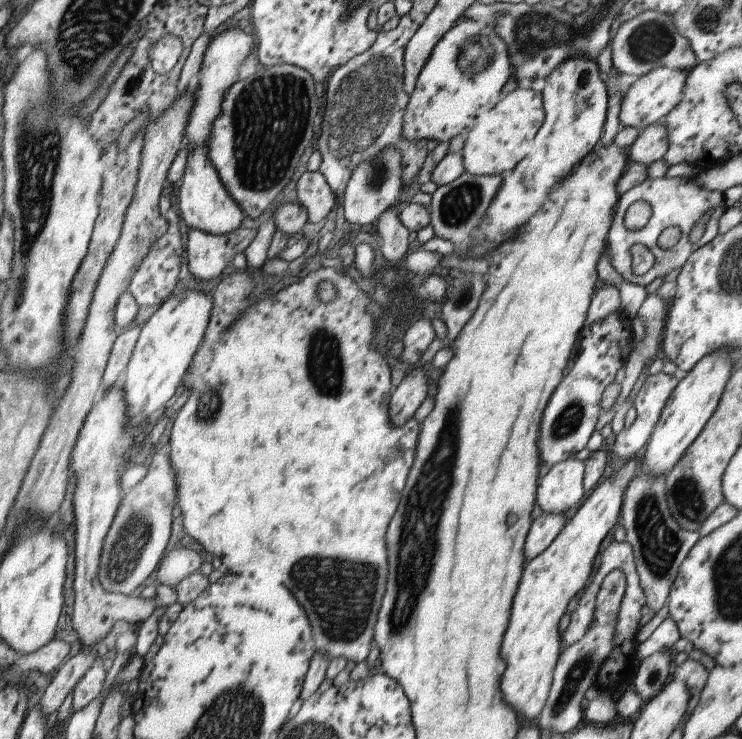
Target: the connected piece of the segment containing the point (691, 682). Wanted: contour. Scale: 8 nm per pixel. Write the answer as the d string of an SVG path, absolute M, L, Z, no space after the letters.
M688 658L680 666L676 667L674 674L671 676L673 679L683 681L690 694L686 706L688 712L683 713L683 721L690 717L689 712L695 708L707 675L707 670L699 661Z

